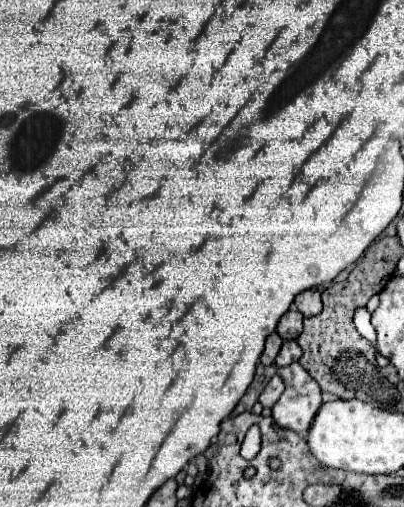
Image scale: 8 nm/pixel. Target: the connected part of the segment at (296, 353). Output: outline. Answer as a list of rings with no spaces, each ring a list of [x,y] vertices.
[[[284,341],[282,349],[280,349],[278,357],[276,357],[276,365],[278,365],[278,367],[286,367],[286,365],[298,361],[300,355],[302,355],[302,349],[298,347],[296,341]]]

